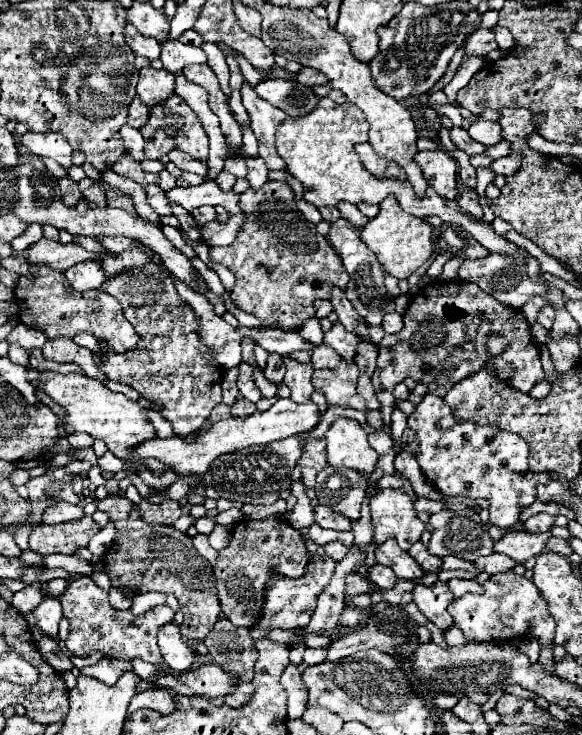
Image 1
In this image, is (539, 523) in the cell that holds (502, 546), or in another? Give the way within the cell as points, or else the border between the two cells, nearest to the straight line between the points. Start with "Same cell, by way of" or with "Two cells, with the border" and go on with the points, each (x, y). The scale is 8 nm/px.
Two cells, with the border (521, 528), (531, 534), (545, 533), (546, 531), (550, 530)

